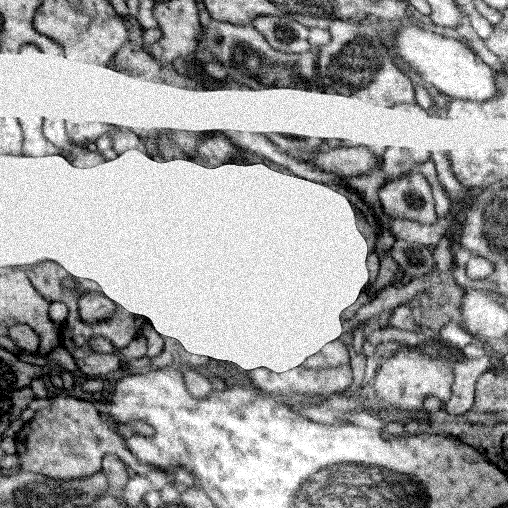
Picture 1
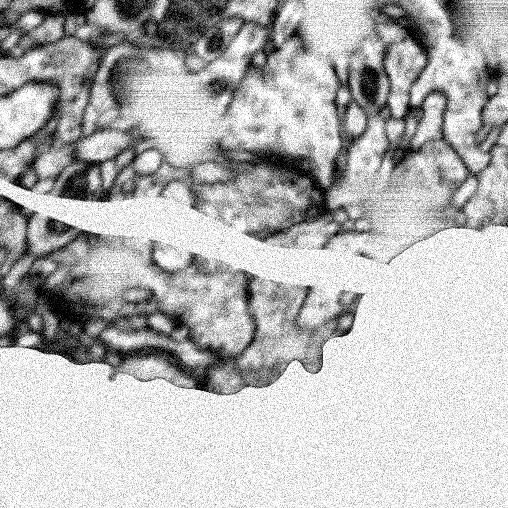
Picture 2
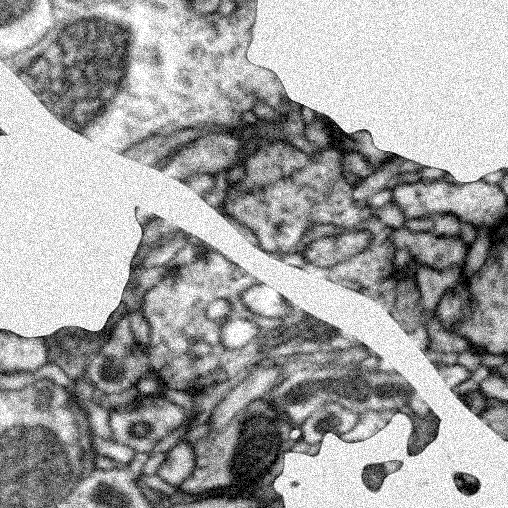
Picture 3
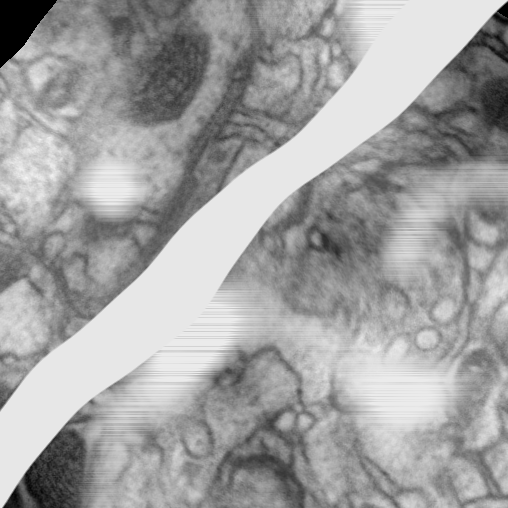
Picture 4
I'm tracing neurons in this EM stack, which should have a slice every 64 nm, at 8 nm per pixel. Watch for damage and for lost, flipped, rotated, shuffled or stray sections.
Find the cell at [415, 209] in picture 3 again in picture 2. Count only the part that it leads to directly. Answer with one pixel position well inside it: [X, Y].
[364, 160]

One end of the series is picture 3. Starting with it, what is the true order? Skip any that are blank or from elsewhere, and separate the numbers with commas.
3, 1, 4, 2

